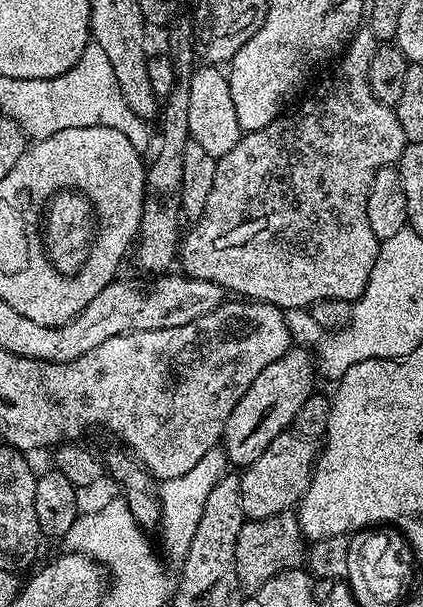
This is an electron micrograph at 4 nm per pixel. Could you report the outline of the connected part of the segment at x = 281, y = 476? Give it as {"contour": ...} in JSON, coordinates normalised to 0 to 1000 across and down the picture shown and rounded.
{"contour":[[[695,713],[657,715],[645,727],[563,783],[565,834],[577,855],[648,853],[667,848],[676,834],[695,835],[726,809],[740,773],[738,730],[700,722]]]}

